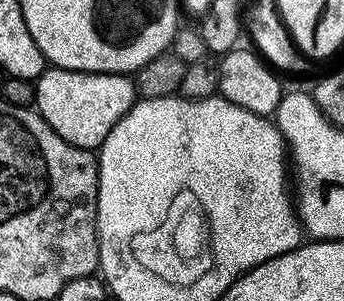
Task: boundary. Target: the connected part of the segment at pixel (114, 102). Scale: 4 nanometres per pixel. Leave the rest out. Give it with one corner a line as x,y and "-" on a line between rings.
48,67
34,81
35,102
43,121
65,142
78,148
98,149
105,142
109,130
137,103
135,81
127,74
109,72
74,72
68,68

